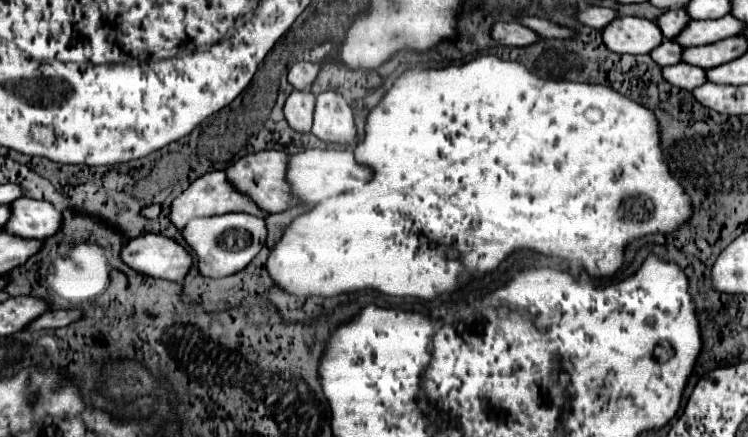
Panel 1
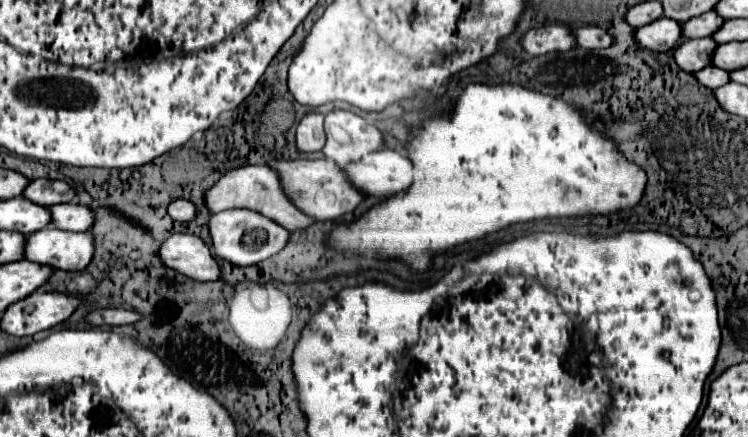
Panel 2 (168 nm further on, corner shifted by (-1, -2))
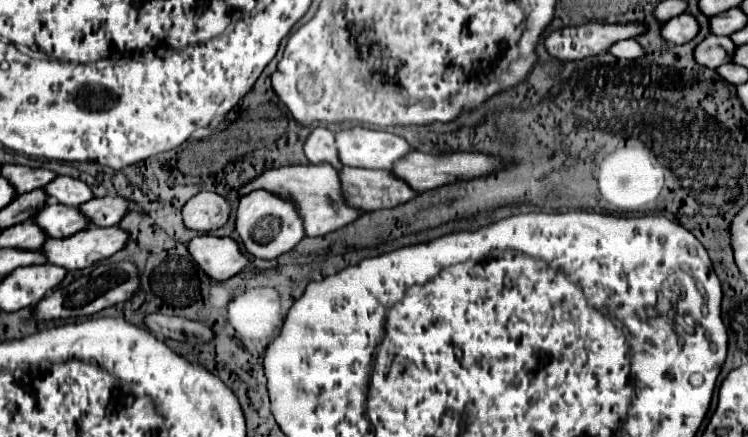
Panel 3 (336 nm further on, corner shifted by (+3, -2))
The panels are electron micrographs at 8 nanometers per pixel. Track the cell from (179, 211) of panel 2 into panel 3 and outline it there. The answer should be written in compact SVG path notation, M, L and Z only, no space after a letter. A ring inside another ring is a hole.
M199 192L181 208L183 224L197 232L221 228L229 218L229 204L217 192Z

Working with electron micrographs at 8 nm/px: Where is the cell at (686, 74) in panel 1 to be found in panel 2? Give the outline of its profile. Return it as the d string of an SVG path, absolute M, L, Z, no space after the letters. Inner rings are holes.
M709 66L709 68L703 68L703 70L699 70L699 74L695 74L695 78L703 84L703 86L707 86L707 88L719 88L719 86L723 86L723 84L729 84L731 80L729 80L729 72L727 70L721 70L721 68L717 68L717 66Z

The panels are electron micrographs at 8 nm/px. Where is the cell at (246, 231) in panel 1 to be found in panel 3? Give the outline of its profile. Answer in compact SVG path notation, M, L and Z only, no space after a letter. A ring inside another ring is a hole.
M255 190L239 200L237 216L235 216L235 230L251 256L273 260L285 252L289 252L297 242L305 236L301 218L291 202L285 202L265 190Z

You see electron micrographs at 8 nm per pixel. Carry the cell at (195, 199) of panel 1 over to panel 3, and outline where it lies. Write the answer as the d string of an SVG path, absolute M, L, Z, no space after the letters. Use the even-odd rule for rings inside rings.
M305 164L305 166L281 166L265 170L261 176L249 180L239 188L239 196L245 196L247 192L253 192L257 188L263 188L267 192L275 192L275 196L283 196L283 200L295 202L295 208L303 220L305 236L323 236L333 230L343 228L345 224L353 222L357 216L361 216L359 210L349 208L339 190L339 176L337 170L331 168L331 164Z

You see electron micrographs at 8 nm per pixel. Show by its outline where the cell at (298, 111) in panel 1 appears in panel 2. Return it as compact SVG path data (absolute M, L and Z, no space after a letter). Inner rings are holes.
M307 114L297 126L297 148L301 152L321 152L325 146L325 126L321 114Z

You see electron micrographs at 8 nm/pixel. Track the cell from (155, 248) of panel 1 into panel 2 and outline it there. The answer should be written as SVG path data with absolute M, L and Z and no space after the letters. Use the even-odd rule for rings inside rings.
M173 234L161 248L163 264L193 280L219 280L221 268L205 240L193 234Z

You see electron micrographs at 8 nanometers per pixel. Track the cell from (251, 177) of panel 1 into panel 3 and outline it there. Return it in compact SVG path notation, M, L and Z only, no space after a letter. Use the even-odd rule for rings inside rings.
M349 168L339 170L343 200L355 210L377 210L393 208L417 196L405 182L397 180L387 170L367 170L367 168Z

